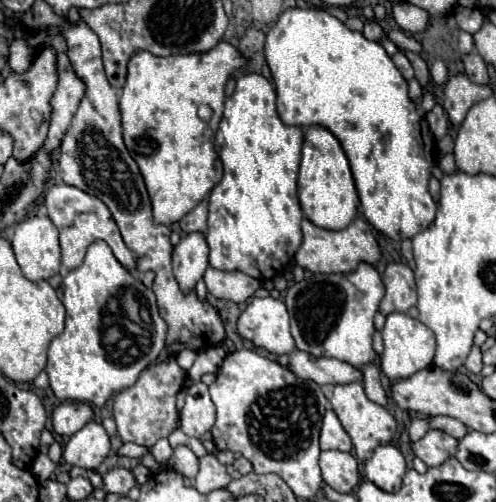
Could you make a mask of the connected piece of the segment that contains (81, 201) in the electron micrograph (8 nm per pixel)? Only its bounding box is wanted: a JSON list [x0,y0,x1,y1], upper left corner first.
[45,184,137,270]

